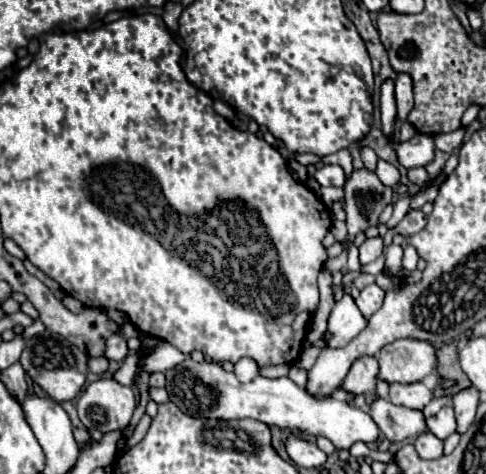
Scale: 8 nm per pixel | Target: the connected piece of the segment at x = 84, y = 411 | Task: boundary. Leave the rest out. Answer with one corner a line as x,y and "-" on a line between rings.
111,378
91,382
77,402
79,420
87,428
97,428
103,434
125,428
133,416
133,410
133,390

